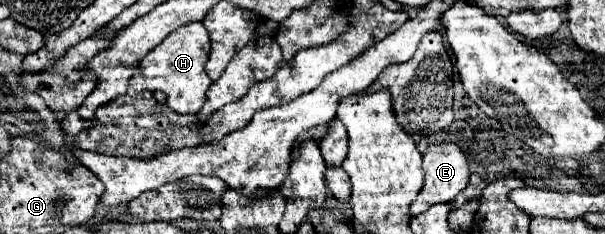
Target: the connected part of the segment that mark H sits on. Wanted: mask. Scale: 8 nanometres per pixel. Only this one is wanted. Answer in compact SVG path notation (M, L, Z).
M203 22L185 24L183 28L177 28L163 40L157 48L147 52L143 60L139 60L137 72L129 80L127 94L139 94L139 92L157 92L161 90L167 96L167 106L173 112L179 114L197 114L205 104L205 92L211 86L211 78L205 72L205 60L207 50L211 42L207 36L207 30L203 28Z

